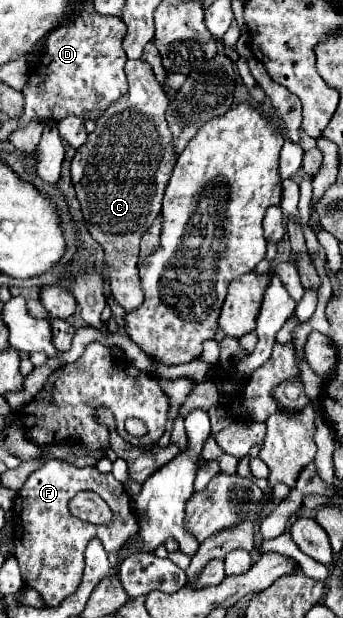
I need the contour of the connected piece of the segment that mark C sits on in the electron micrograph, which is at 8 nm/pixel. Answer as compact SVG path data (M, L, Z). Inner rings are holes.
M127 60L125 72L129 90L105 110L95 130L89 134L87 144L75 152L71 160L71 182L87 230L105 250L111 294L123 310L129 312L143 302L137 270L139 240L143 232L149 230L155 216L161 214L161 200L177 158L173 136L165 120L169 100L151 66L143 60Z

